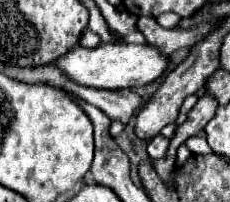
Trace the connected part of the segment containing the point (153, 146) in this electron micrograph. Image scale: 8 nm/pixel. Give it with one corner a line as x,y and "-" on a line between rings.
161,134
155,136
155,138
147,144
147,154
149,154
149,158
153,158
153,160
163,158
163,156
167,154
167,146
169,146
169,140
167,140
167,138
163,138

